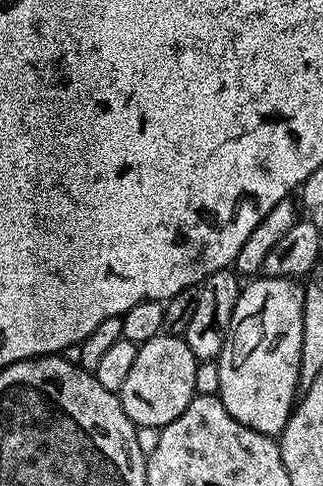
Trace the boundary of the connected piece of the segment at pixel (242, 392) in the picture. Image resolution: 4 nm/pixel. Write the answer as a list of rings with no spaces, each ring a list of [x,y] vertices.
[[[267,275],[249,281],[238,295],[228,338],[218,358],[218,396],[238,423],[275,438],[286,427],[298,397],[304,285],[290,277]]]

